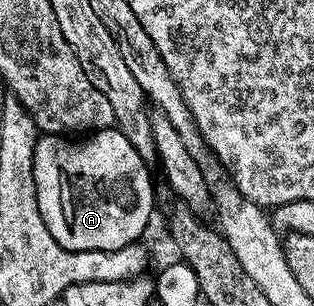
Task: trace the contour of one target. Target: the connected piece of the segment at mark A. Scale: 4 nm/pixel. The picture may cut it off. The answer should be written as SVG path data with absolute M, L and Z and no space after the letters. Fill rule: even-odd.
M116 127L99 129L83 136L81 140L71 139L66 135L39 136L36 151L34 152L34 162L32 163L34 182L36 183L36 203L40 207L40 215L48 227L52 239L56 239L56 243L60 243L60 247L71 249L73 253L76 251L112 251L115 253L120 247L135 244L141 238L138 236L145 231L146 224L150 221L150 212L154 209L154 185L150 182L150 173L146 169L149 169L147 162L140 159L136 147L132 147L132 143L128 143L126 136Z

